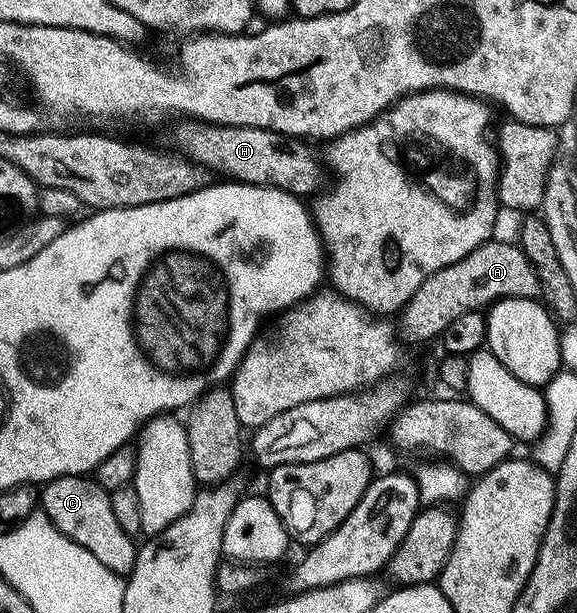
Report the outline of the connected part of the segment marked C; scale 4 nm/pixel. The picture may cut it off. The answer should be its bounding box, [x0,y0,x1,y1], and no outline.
[40,476,136,575]

